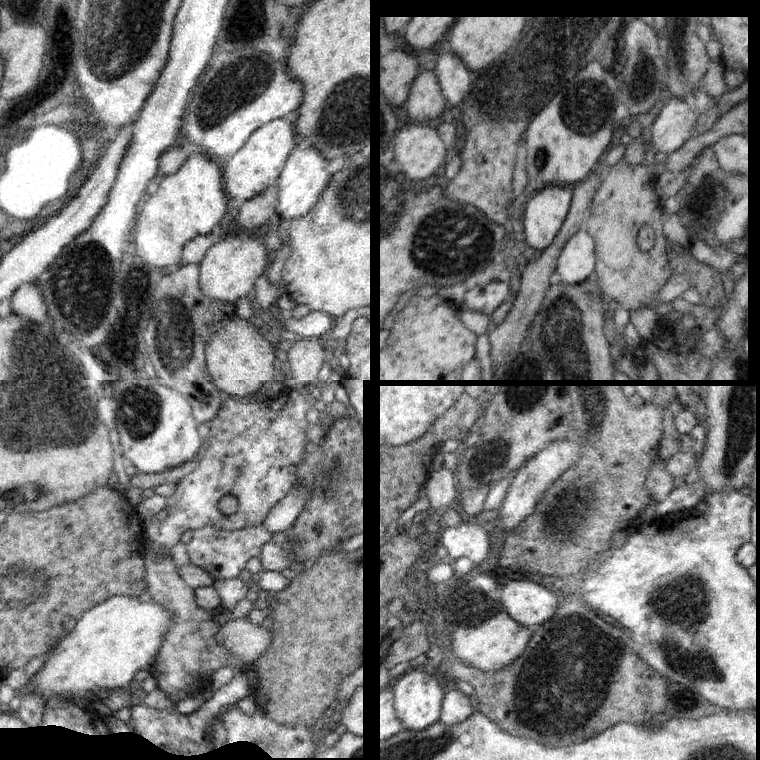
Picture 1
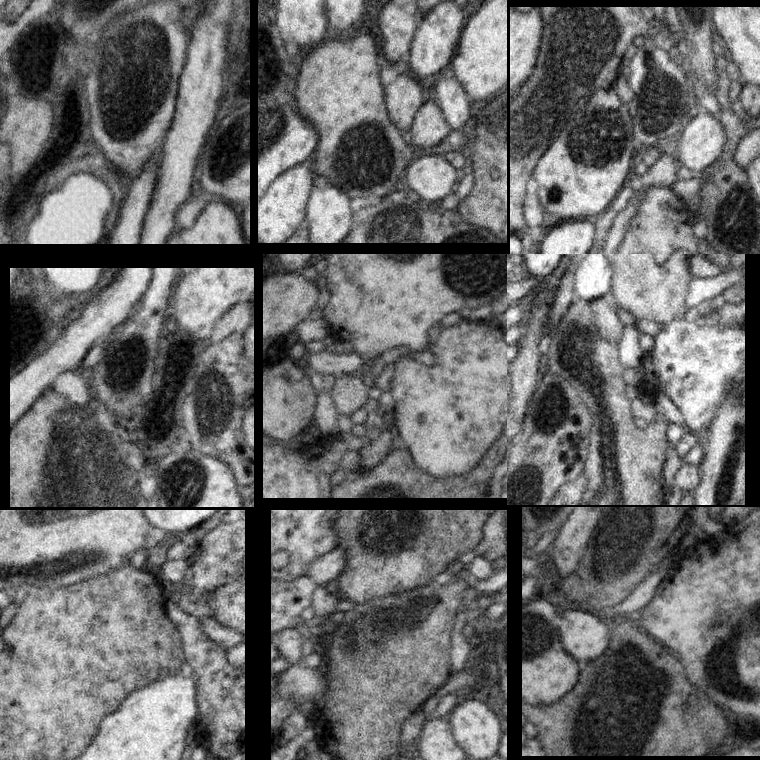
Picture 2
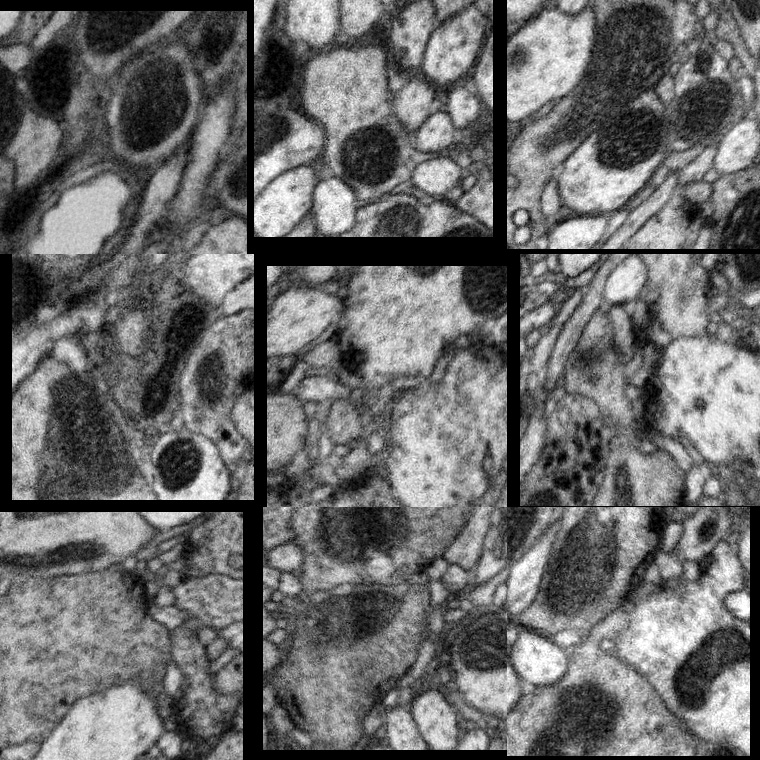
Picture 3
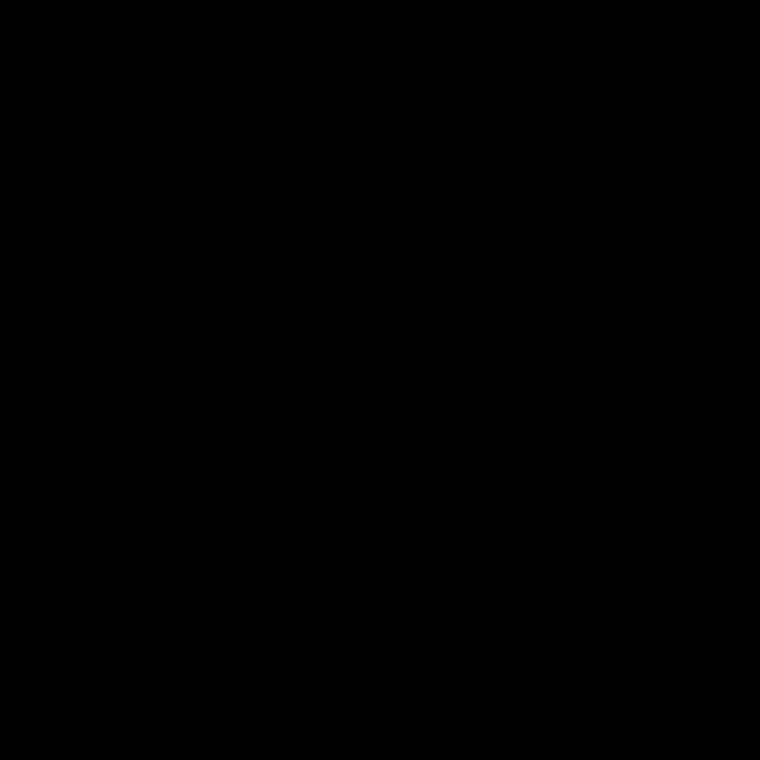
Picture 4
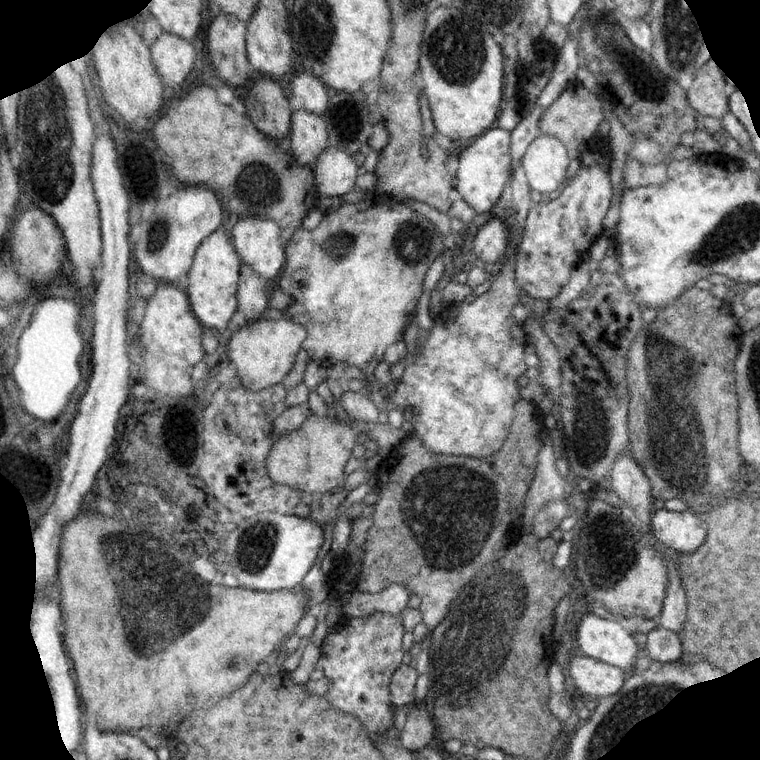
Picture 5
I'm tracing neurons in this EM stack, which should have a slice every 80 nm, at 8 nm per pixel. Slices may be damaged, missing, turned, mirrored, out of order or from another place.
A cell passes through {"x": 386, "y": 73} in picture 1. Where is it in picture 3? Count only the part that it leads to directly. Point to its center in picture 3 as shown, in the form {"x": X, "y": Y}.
{"x": 414, "y": 101}

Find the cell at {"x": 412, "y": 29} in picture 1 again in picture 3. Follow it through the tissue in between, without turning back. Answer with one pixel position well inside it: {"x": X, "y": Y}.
{"x": 454, "y": 46}

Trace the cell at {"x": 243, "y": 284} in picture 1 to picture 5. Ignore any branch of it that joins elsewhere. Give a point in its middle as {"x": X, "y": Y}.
{"x": 263, "y": 353}

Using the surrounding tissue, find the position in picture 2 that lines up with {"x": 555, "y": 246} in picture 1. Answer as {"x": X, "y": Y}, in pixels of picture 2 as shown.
{"x": 558, "y": 269}

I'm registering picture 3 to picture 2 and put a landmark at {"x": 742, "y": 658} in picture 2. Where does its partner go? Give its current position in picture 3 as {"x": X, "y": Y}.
{"x": 711, "y": 680}

